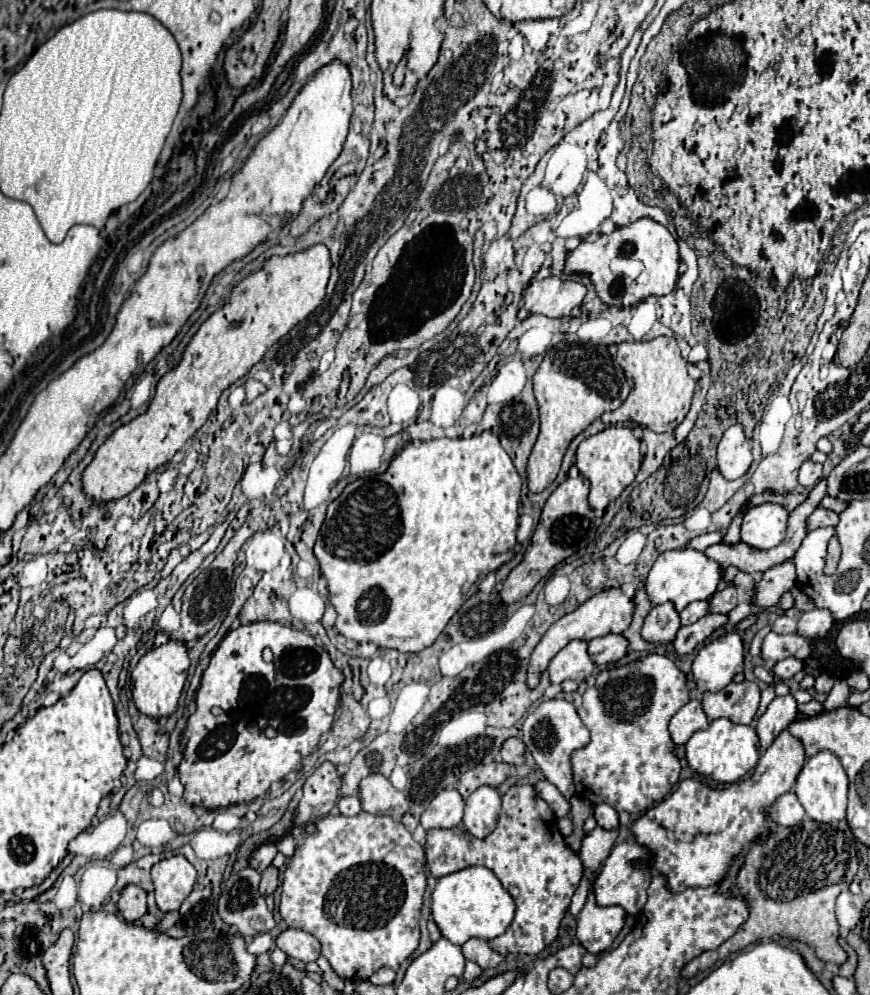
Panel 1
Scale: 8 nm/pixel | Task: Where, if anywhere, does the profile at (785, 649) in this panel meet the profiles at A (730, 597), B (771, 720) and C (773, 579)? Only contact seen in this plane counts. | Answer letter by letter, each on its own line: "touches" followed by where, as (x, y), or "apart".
A: apart
B: apart
C: apart

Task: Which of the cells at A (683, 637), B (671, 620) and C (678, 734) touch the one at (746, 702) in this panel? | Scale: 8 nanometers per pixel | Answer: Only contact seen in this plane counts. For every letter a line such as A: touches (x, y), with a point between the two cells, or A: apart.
A: apart
B: apart
C: touches (703, 709)

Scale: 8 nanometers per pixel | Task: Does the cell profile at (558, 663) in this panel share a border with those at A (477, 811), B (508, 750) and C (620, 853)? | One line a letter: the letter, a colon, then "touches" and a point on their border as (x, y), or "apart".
A: apart
B: apart
C: apart

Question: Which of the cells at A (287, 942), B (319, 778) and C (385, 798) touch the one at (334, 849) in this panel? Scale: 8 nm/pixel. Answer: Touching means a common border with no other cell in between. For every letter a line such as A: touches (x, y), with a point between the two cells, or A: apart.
A: touches (309, 934)
B: touches (320, 816)
C: touches (381, 814)

